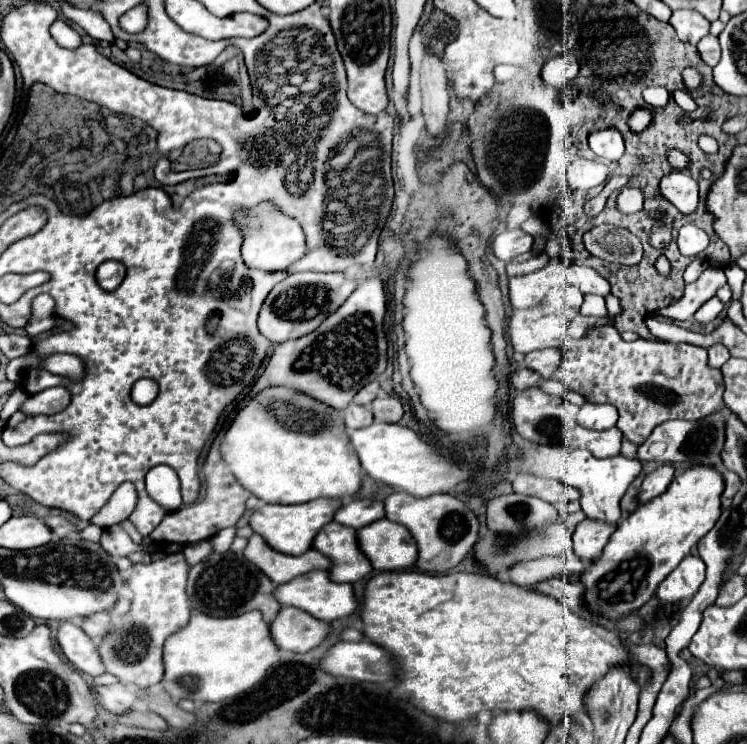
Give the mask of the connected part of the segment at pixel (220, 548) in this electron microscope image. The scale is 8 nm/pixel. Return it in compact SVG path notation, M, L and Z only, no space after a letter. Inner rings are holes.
M225 528L225 530L221 530L217 536L211 538L215 552L227 552L227 550L229 550L229 546L231 546L231 542L233 542L233 538L235 538L235 530L237 530L237 528Z

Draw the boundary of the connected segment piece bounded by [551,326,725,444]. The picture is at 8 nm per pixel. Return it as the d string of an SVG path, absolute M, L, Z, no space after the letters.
M613 326L589 328L585 338L567 340L563 344L563 360L555 370L555 380L563 382L567 390L581 394L591 404L613 404L619 412L617 428L635 444L643 444L651 430L667 420L699 420L711 412L725 408L723 402L723 374L717 368L707 366L707 350L691 344L669 344L669 342L649 342L635 340L625 342Z

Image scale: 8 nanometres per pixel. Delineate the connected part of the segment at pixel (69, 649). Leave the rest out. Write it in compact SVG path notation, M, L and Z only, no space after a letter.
M61 622L57 630L57 642L67 656L67 660L81 672L91 674L91 676L101 676L105 674L101 656L97 652L97 646L93 640L73 622Z

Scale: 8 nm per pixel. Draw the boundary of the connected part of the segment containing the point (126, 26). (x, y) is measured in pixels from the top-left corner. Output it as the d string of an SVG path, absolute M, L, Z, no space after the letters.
M143 4L141 6L137 6L137 8L133 8L133 10L129 10L123 18L121 18L121 26L123 26L123 30L127 30L127 32L141 32L143 30L143 26L145 26L145 12L143 12Z

